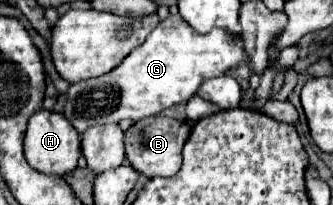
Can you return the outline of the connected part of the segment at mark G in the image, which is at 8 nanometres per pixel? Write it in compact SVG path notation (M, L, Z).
M167 16L149 34L145 44L135 48L117 68L99 78L71 84L65 92L67 102L63 106L63 116L79 134L105 120L117 122L121 118L141 120L155 116L173 104L187 102L203 80L223 76L245 56L241 38L235 40L219 28L209 34L199 34L181 16Z

